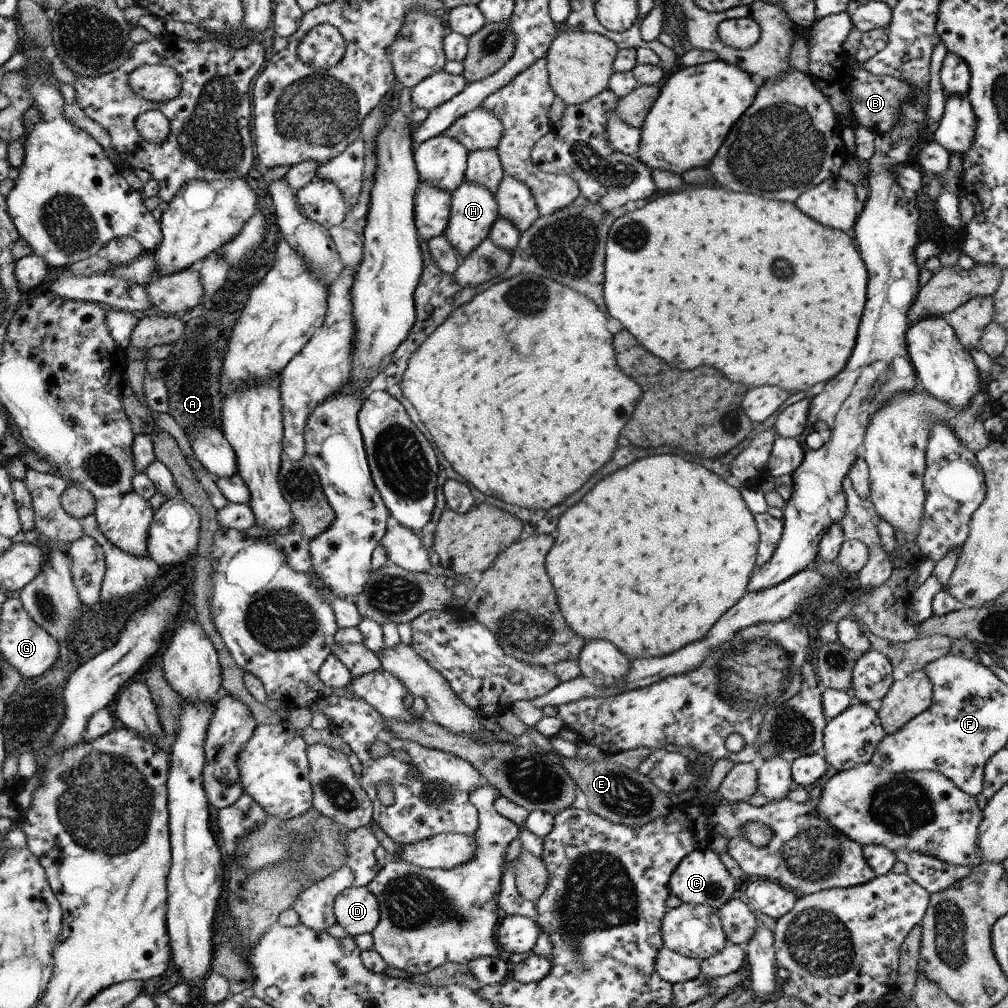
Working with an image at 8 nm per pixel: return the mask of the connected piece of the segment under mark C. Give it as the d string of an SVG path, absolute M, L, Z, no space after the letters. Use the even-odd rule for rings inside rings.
M698 849L685 856L669 880L671 894L678 896L684 904L706 905L717 910L724 906L736 892L736 882L720 862L714 851Z

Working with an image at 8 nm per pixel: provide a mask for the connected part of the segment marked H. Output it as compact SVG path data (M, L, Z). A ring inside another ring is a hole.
M466 181L452 193L452 218L449 219L444 235L457 250L459 266L467 255L488 238L490 229L498 218L496 195L488 186Z

